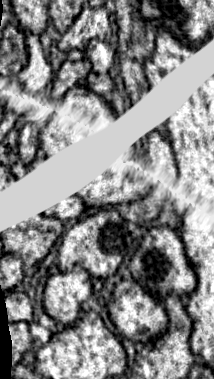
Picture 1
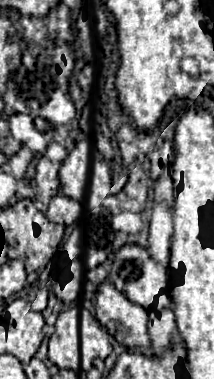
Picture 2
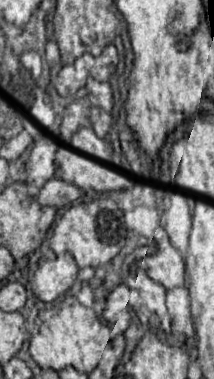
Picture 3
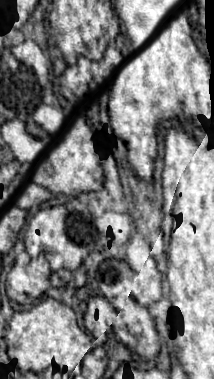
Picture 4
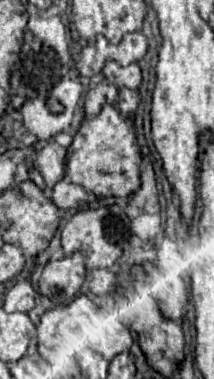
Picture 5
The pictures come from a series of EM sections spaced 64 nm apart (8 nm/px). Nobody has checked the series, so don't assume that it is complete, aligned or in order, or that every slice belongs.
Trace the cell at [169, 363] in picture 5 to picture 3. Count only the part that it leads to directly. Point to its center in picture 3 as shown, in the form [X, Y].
[148, 299]

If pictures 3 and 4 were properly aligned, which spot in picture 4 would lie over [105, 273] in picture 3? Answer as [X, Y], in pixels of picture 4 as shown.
[78, 276]

